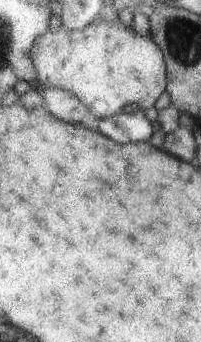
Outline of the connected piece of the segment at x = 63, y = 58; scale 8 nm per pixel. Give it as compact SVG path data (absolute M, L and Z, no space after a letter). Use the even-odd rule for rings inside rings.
M98 17L83 30L71 30L66 26L51 29L33 47L33 57L39 71L40 85L62 88L77 95L98 120L112 117L132 104L138 104L142 110L150 109L169 88L167 59L153 34L146 36L137 32L133 25L126 27L120 20L110 23Z

